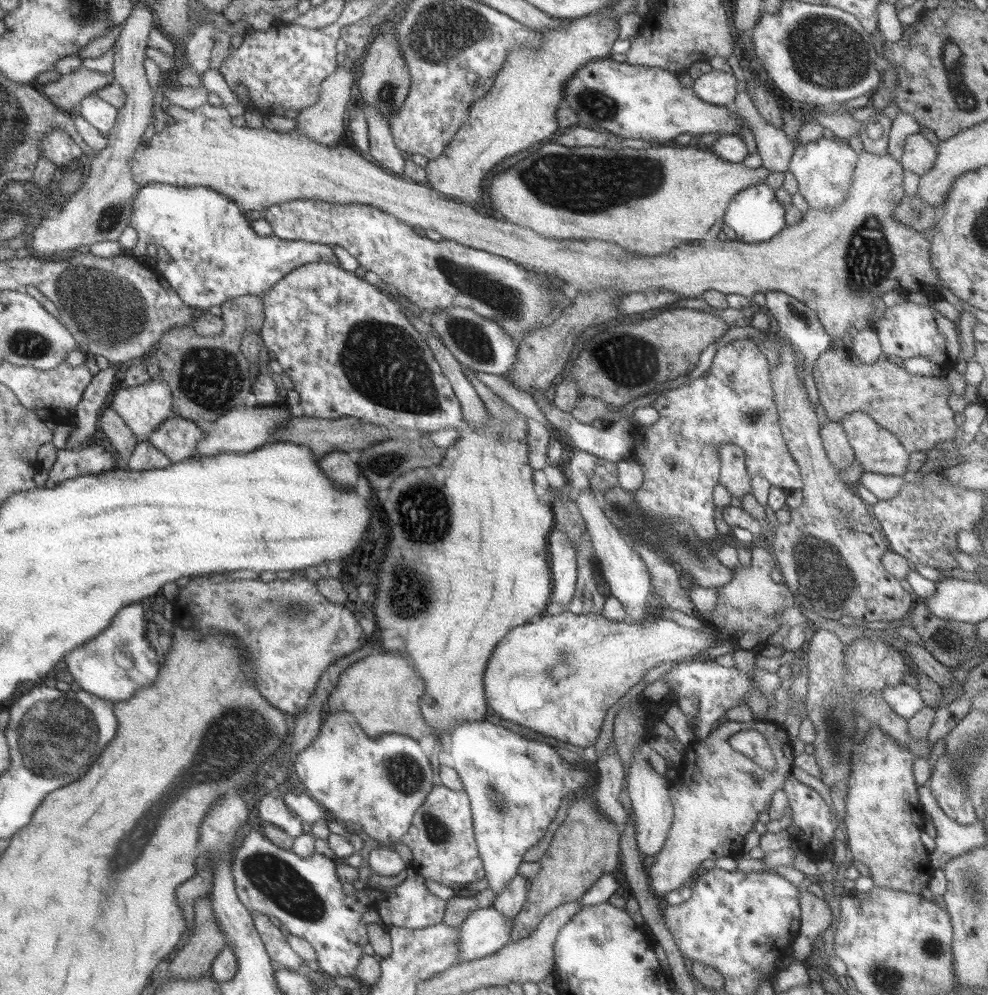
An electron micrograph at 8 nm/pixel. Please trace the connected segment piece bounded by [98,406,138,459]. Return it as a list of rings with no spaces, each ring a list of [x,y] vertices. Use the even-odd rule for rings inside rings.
[[[107,407],[99,416],[99,434],[108,438],[116,456],[128,459],[137,443],[134,432],[124,424],[114,408]]]

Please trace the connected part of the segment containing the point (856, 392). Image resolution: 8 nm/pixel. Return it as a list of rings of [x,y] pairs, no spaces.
[[[834,346],[819,358],[812,378],[827,420],[839,422],[852,412],[865,412],[898,436],[908,452],[925,452],[934,448],[936,442],[942,444],[942,440],[951,445],[959,437],[960,425],[948,405],[953,389],[947,378],[911,374],[902,365],[889,362],[885,356],[868,365],[850,350]]]

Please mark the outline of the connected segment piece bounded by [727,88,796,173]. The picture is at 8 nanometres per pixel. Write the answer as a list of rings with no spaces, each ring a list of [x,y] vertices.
[[[739,88],[734,102],[730,102],[727,106],[746,119],[747,128],[751,130],[757,144],[757,153],[762,158],[762,167],[771,172],[785,173],[789,170],[795,144],[782,129],[768,124],[762,118],[752,102],[752,97]]]

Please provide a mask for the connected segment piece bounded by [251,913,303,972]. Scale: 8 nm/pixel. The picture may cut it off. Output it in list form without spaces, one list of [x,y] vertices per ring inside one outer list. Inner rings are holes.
[[[251,914],[254,916],[255,927],[258,928],[271,958],[275,959],[281,968],[301,972],[303,958],[300,958],[300,955],[291,947],[291,943],[287,941],[287,933],[284,929],[274,926],[267,915]]]

